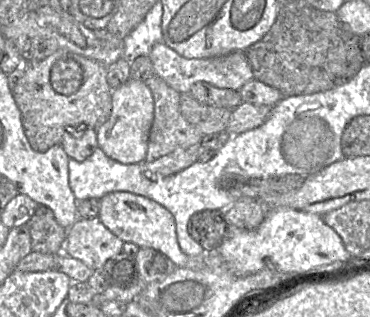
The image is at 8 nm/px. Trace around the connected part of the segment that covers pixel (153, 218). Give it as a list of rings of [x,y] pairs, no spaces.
[[[111,192],[100,200],[99,219],[124,243],[130,242],[140,248],[152,248],[166,255],[177,267],[201,270],[205,267],[205,255],[185,254],[177,241],[176,222],[173,214],[158,202],[131,192]]]

